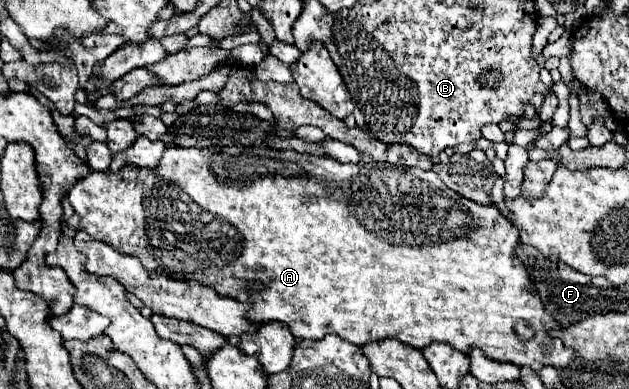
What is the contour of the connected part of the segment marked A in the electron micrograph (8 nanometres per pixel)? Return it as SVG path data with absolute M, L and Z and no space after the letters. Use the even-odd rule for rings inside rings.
M177 146L177 148L167 148L159 164L151 170L139 168L135 164L129 164L119 172L91 170L89 176L83 178L83 182L77 182L73 186L73 190L67 194L67 200L73 206L73 216L65 220L67 226L87 232L93 240L105 242L121 254L139 258L149 274L163 274L181 282L189 282L193 278L205 286L211 286L219 296L229 296L235 298L237 302L251 302L251 310L245 314L249 322L283 320L297 340L319 340L325 334L337 334L339 338L355 346L363 346L369 340L397 338L399 342L419 350L429 346L429 342L437 340L437 342L447 342L459 352L479 348L491 360L511 362L515 366L529 366L535 372L539 372L543 366L549 364L555 368L563 368L569 364L569 360L577 356L573 350L563 348L561 340L549 336L549 330L557 328L559 324L545 314L545 306L541 298L537 298L537 292L533 290L533 282L529 280L527 270L513 256L519 242L519 230L509 220L505 220L495 206L481 206L469 202L467 198L461 198L457 192L449 190L447 186L441 186L441 182L431 170L377 164L373 160L341 164L333 158L299 154L295 150L279 152L261 146L213 146L213 148ZM255 284L259 286L256 292L253 290ZM519 320L525 320L535 328L535 334L529 342L523 342L515 332L515 324Z

